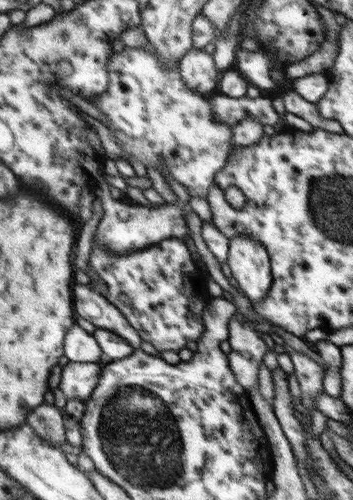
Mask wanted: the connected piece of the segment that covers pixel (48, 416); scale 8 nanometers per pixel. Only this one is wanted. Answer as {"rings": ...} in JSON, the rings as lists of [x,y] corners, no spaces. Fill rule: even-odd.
{"rings":[[[54,403],[41,405],[41,409],[37,409],[37,413],[33,413],[33,421],[29,421],[28,424],[35,429],[39,437],[51,442],[53,446],[67,441],[62,410],[57,408]]]}

